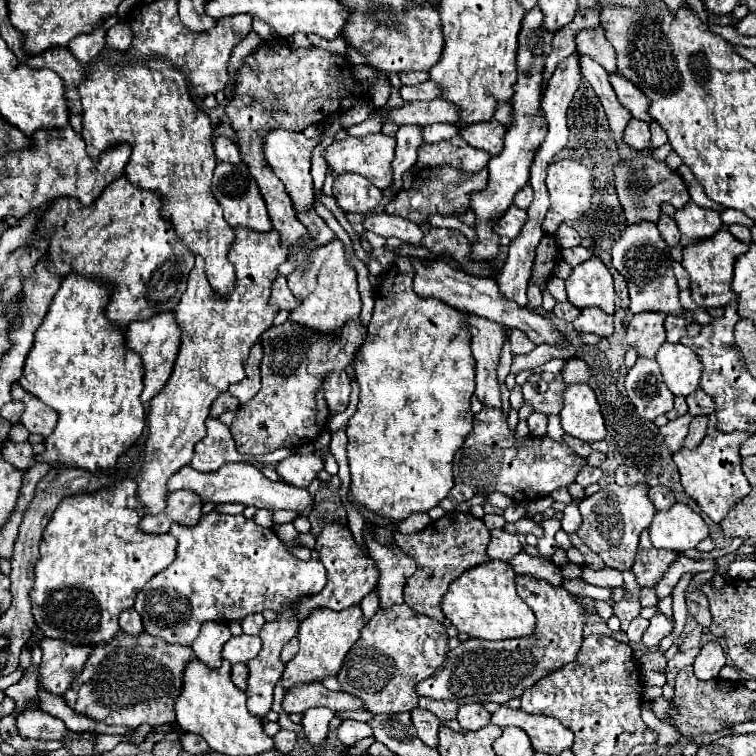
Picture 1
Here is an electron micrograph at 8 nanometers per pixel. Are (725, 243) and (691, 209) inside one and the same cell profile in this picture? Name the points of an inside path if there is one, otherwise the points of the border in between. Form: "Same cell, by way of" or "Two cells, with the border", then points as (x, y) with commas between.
Two cells, with the border (682, 263), (683, 246), (690, 245), (693, 242), (704, 241), (705, 238), (713, 237), (713, 234), (716, 234), (719, 230), (722, 230)

